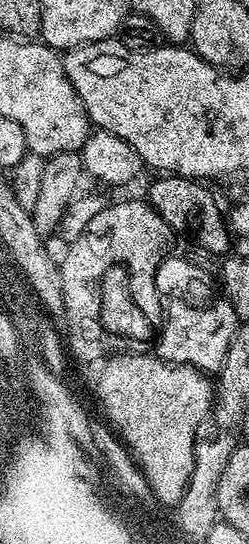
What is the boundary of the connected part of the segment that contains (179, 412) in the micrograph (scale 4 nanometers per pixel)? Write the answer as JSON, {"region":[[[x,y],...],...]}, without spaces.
{"region":[[[144,352],[140,358],[133,356],[129,358],[125,357],[124,361],[116,364],[115,376],[116,377],[114,377],[108,388],[106,388],[105,391],[102,391],[105,396],[105,406],[108,407],[113,418],[117,419],[118,424],[122,425],[122,430],[125,432],[126,436],[126,446],[128,447],[128,451],[140,467],[141,473],[143,473],[146,480],[149,481],[149,487],[152,490],[152,497],[165,506],[169,505],[169,508],[176,507],[177,503],[180,502],[181,497],[183,496],[183,492],[187,488],[189,477],[193,471],[193,453],[199,441],[199,433],[197,434],[197,429],[200,428],[201,421],[203,421],[208,414],[210,417],[211,411],[215,406],[214,383],[211,381],[208,373],[199,371],[194,366],[178,366],[172,362],[165,361],[165,359],[160,356],[154,356],[149,352]]]}

